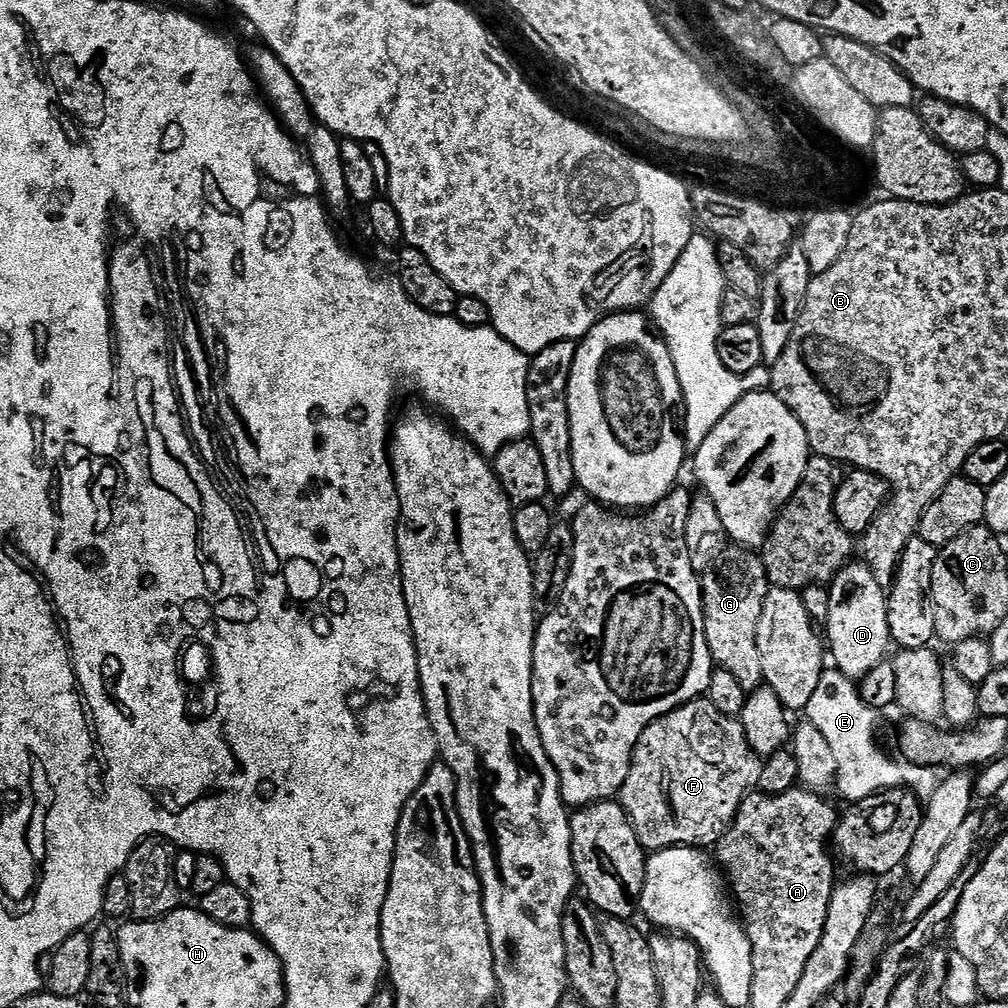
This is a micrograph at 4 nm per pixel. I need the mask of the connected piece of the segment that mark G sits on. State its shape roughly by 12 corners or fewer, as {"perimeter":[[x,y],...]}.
{"perimeter":[[751,548],[702,576],[706,646],[745,692],[764,684],[758,622],[770,591]]}

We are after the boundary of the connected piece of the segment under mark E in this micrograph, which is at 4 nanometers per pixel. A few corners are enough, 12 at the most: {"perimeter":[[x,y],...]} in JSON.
{"perimeter":[[825,667],[806,709],[845,801],[888,788],[927,798],[931,768],[887,756],[877,709]]}

